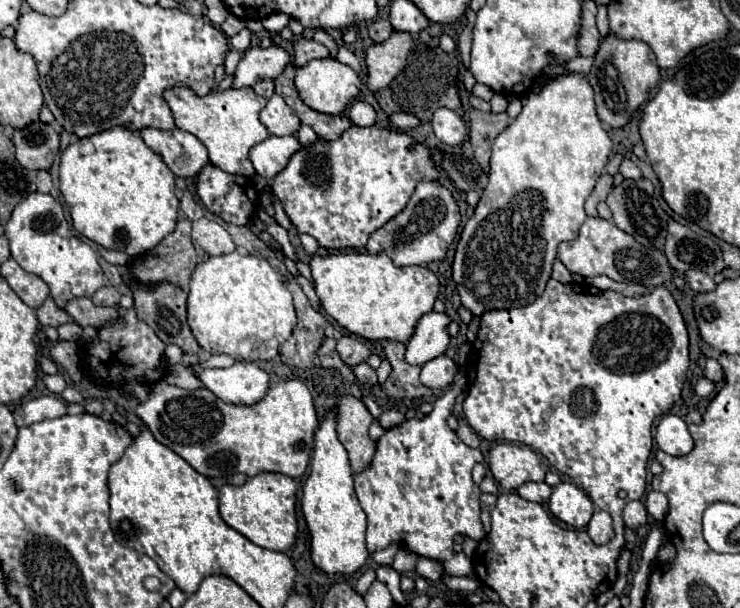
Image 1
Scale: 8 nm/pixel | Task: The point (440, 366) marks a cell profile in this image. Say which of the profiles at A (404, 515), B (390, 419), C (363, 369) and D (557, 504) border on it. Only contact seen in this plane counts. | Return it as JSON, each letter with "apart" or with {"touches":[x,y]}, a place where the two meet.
{"A":{"touches":[451,382]},"B":"apart","C":"apart","D":"apart"}

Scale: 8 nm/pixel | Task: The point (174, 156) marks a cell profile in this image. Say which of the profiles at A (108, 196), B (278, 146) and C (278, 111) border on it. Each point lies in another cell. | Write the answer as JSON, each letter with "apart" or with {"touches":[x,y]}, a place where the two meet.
{"A":{"touches":[157,153]},"B":"apart","C":"apart"}

